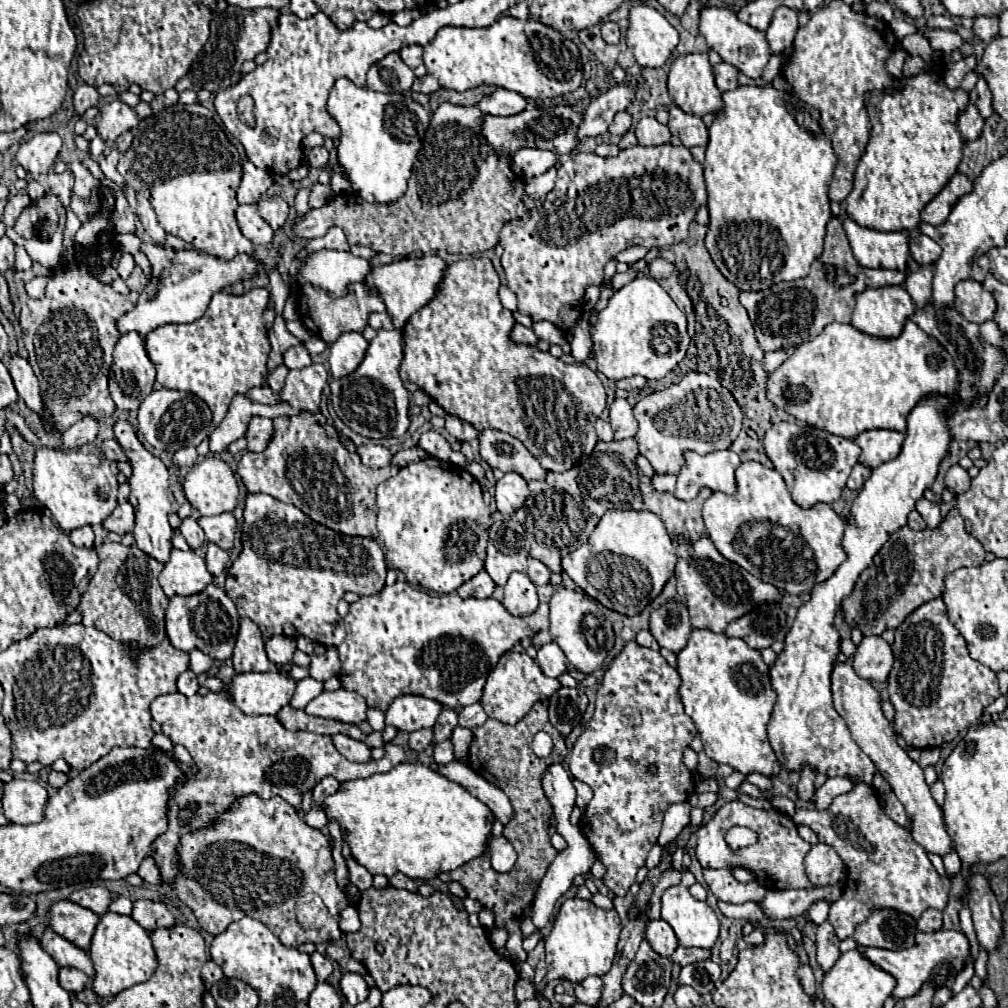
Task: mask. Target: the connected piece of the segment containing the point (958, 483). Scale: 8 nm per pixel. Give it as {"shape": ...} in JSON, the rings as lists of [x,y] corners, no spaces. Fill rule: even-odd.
{"shape":[[[959,464],[951,466],[949,472],[945,474],[945,486],[947,486],[947,490],[951,490],[955,496],[963,494],[963,492],[969,488],[969,484],[971,484],[971,478],[969,478],[967,470],[963,470]]]}

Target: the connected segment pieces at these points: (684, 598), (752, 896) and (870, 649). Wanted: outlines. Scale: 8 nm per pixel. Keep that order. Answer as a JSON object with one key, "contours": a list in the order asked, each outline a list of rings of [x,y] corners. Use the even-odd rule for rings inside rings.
{"contours":[[[[679,538],[677,546],[677,592],[683,606],[687,606],[691,616],[691,628],[709,628],[713,632],[725,632],[731,620],[741,618],[753,606],[765,602],[781,602],[783,594],[773,586],[765,584],[741,566],[723,558],[709,538],[699,538],[697,542],[687,542]]],[[[705,868],[703,870],[703,880],[709,886],[709,890],[725,902],[731,904],[743,904],[743,902],[753,902],[753,900],[761,900],[765,896],[765,888],[759,882],[749,882],[749,884],[741,884],[737,882],[731,872],[733,868],[723,868],[723,870],[713,870],[713,868]]],[[[881,636],[863,638],[853,656],[853,668],[865,680],[887,682],[887,676],[893,668],[891,646]]]]}

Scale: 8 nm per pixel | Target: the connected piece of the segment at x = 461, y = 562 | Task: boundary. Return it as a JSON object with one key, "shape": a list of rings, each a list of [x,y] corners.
{"shape":[[[423,458],[419,462],[407,464],[395,476],[377,486],[377,506],[379,542],[385,546],[387,564],[401,570],[409,584],[419,584],[421,588],[439,594],[449,594],[483,568],[491,512],[489,506],[483,502],[479,482],[465,468],[443,464],[437,458]]]}

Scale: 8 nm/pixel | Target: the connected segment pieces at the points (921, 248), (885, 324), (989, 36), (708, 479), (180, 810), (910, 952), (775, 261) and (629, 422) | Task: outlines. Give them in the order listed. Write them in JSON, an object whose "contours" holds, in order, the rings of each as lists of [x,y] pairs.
{"contours":[[[[919,234],[919,236],[911,238],[909,240],[909,248],[911,248],[913,260],[917,264],[921,264],[921,266],[931,266],[941,256],[941,246],[937,246],[937,242],[933,242],[925,234]]],[[[885,286],[865,290],[857,296],[851,324],[869,336],[897,338],[913,312],[915,304],[905,288]]],[[[975,18],[975,24],[973,24],[973,34],[983,40],[983,42],[991,42],[997,34],[999,34],[999,24],[997,24],[997,18]]],[[[733,450],[711,452],[699,456],[695,452],[685,454],[685,466],[677,476],[675,496],[679,500],[693,500],[697,492],[707,486],[713,492],[733,494],[737,490],[735,470],[741,464],[739,456]]],[[[181,692],[161,694],[151,702],[151,716],[161,724],[161,732],[173,744],[185,746],[199,766],[199,774],[193,774],[185,764],[179,764],[185,782],[171,788],[169,830],[153,844],[153,858],[165,884],[173,884],[175,876],[179,874],[175,856],[179,838],[197,828],[211,826],[215,818],[233,804],[235,798],[245,794],[257,794],[265,800],[271,796],[283,796],[293,808],[299,810],[301,796],[325,776],[333,776],[339,782],[369,778],[371,774],[389,772],[393,766],[405,762],[403,748],[395,744],[385,744],[385,756],[381,760],[371,760],[365,764],[349,762],[337,752],[331,736],[321,736],[307,730],[289,732],[275,716],[245,716],[229,702],[227,696],[215,692],[205,696],[195,694],[191,698]]],[[[937,930],[931,934],[917,932],[913,948],[897,950],[897,952],[883,950],[883,948],[861,948],[861,954],[865,954],[865,958],[869,958],[869,962],[873,962],[877,968],[889,972],[897,980],[893,998],[909,998],[909,996],[917,994],[927,980],[931,980],[935,966],[939,966],[943,962],[951,962],[955,966],[955,970],[959,972],[965,966],[965,962],[969,960],[969,942],[963,932],[955,932],[955,930]]],[[[771,84],[767,86],[739,86],[731,92],[723,94],[725,106],[715,114],[715,120],[709,128],[709,146],[707,146],[707,158],[705,158],[705,182],[707,182],[707,208],[709,208],[709,226],[707,226],[707,236],[705,236],[705,246],[719,268],[719,272],[733,282],[739,290],[743,292],[757,292],[757,290],[767,290],[769,286],[783,282],[783,280],[795,280],[795,278],[805,278],[809,274],[809,266],[815,258],[823,254],[823,238],[825,238],[825,226],[831,220],[831,208],[829,208],[829,198],[827,198],[827,188],[833,178],[833,168],[837,164],[837,156],[833,154],[829,136],[823,134],[819,126],[819,112],[805,102],[793,98],[789,92],[775,90]]],[[[615,398],[615,402],[609,408],[609,424],[613,426],[615,440],[625,440],[635,436],[637,432],[637,420],[633,418],[631,404],[625,398]]]]}

